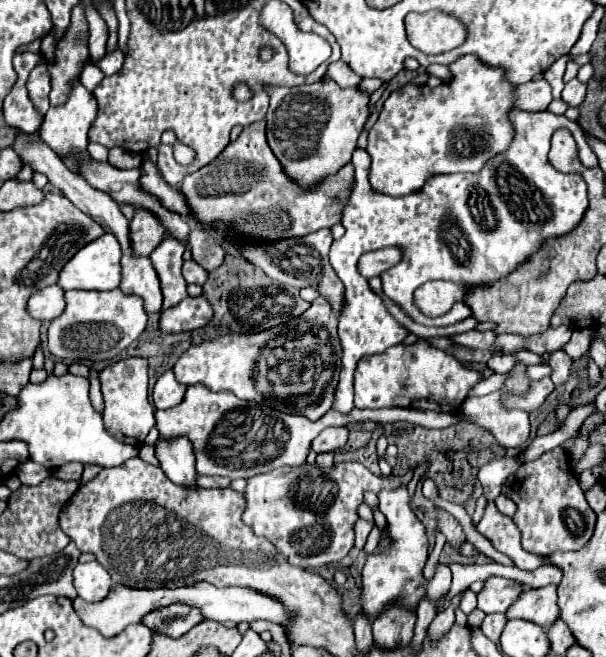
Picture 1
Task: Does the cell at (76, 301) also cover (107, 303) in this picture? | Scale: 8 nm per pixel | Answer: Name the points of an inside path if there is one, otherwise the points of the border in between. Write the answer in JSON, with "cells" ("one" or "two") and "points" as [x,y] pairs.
{"cells":"one","points":[[92,303]]}

